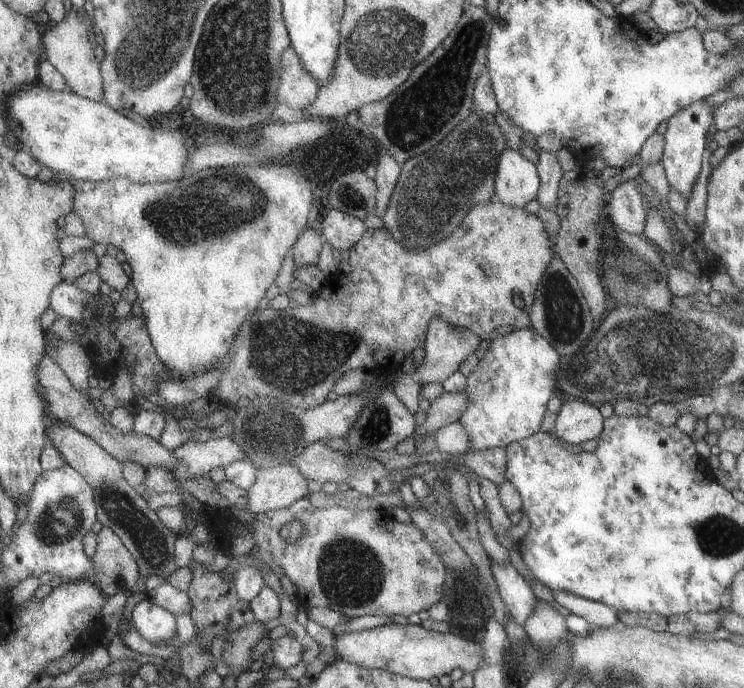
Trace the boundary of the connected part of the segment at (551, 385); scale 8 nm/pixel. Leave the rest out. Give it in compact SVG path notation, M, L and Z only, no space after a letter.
M532 327L514 329L505 336L498 335L490 340L488 351L480 355L472 373L467 377L465 394L470 395L470 404L457 421L469 437L468 453L495 447L506 448L515 441L520 441L542 430L542 418L547 412L547 405L558 392L557 373L563 364L563 358L549 342L539 336Z

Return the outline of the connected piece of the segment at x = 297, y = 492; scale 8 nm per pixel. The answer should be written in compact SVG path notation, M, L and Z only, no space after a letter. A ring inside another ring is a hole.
M289 464L258 468L255 484L247 491L247 512L258 515L290 507L310 494L307 480Z

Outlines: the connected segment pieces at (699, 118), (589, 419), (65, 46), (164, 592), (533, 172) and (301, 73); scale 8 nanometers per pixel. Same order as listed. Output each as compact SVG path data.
M702 101L694 102L669 119L668 130L664 134L666 145L664 156L660 161L665 169L666 179L671 190L688 198L694 191L694 184L700 175L702 168L702 154L706 148L706 132L708 126L712 126L710 106L702 104Z
M566 398L557 415L552 434L568 444L580 445L600 438L605 420L599 405Z
M72 8L72 11L68 12L68 16L65 16L63 22L53 24L52 29L44 33L44 48L46 57L64 74L69 91L94 101L103 102L103 74L100 74L100 64L94 56L94 48L92 48L92 44L88 39L90 26L92 26L92 18L86 11L84 9L76 11Z
M166 580L157 588L147 589L146 598L158 607L170 611L176 617L190 615L193 610L193 603L186 590L180 591L178 588L169 584Z
M509 148L499 159L494 198L505 206L523 208L537 198L541 186L537 167Z
M293 47L282 57L282 85L279 102L292 109L304 109L319 96L320 82L304 67Z

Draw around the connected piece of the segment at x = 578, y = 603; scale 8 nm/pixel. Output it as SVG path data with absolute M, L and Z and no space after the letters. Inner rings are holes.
M565 591L552 593L556 602L567 608L571 614L584 618L593 628L604 629L620 624L619 612L603 603L584 599Z

